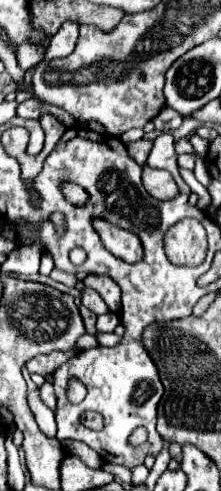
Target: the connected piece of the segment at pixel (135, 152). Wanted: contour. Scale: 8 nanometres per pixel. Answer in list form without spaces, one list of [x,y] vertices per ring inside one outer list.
[[[140,139],[140,141],[136,141],[136,143],[128,143],[126,149],[128,149],[128,155],[130,155],[136,163],[146,165],[146,157],[148,157],[148,153],[150,153],[150,149],[152,149],[152,141],[150,141],[150,139]]]

